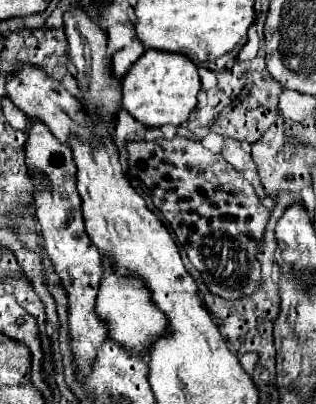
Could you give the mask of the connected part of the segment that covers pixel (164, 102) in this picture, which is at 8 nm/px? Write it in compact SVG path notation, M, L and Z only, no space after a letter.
M147 49L133 67L123 77L123 107L143 125L161 127L161 125L181 125L187 121L189 113L197 105L197 93L201 89L201 81L197 75L197 67L191 59L179 53L163 53L157 49Z

